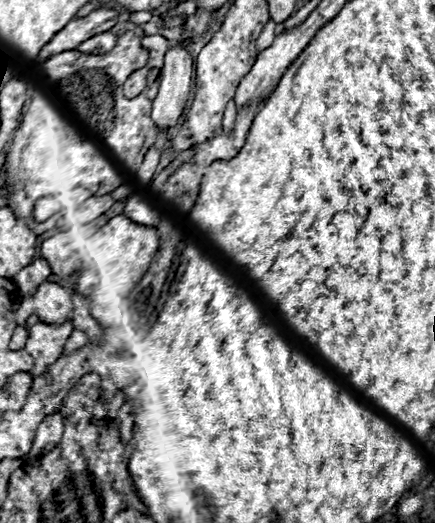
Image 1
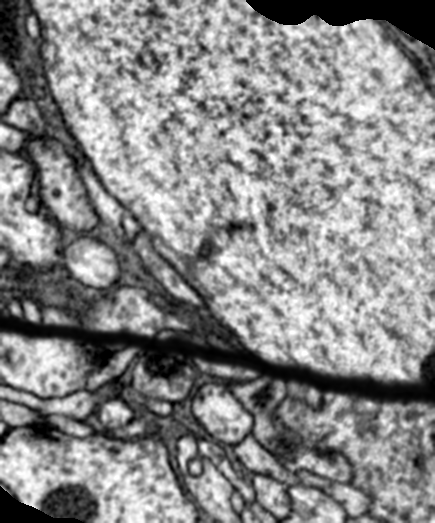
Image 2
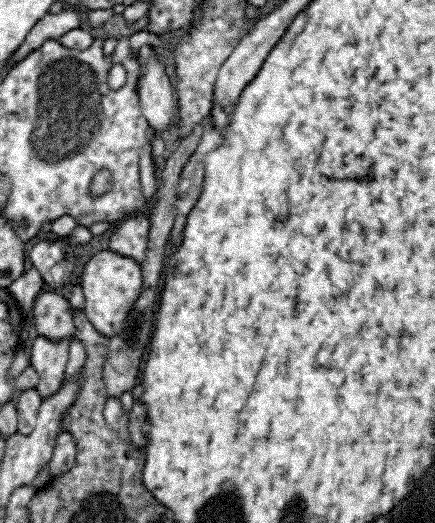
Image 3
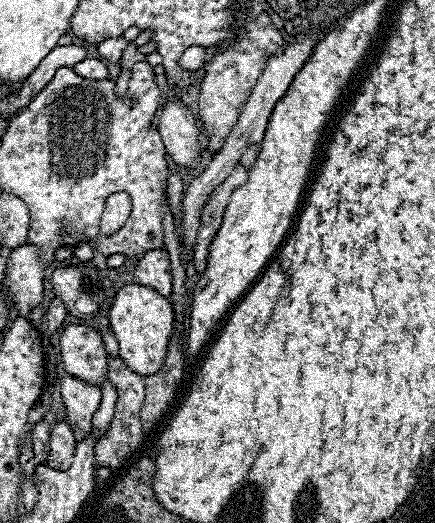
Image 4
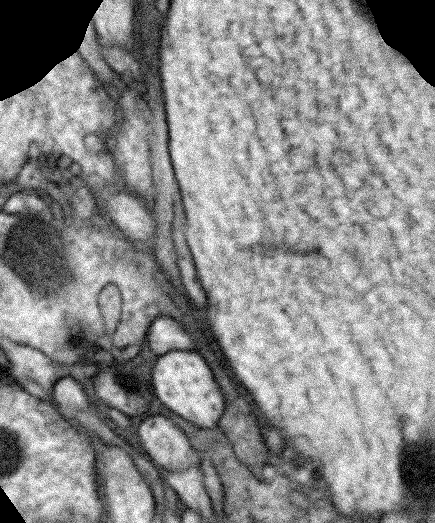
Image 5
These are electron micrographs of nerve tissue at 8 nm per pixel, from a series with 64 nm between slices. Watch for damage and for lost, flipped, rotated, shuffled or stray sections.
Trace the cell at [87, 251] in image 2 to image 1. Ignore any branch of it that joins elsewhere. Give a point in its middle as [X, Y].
[178, 69]

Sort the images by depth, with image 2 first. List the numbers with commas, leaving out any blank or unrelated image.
2, 5, 4, 3, 1

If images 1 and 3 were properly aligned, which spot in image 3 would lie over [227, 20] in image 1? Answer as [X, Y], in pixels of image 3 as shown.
[198, 9]

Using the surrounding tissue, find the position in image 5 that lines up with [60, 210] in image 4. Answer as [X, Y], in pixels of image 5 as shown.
[65, 333]

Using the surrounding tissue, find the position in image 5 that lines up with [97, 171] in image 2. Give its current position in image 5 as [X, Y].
[172, 153]

